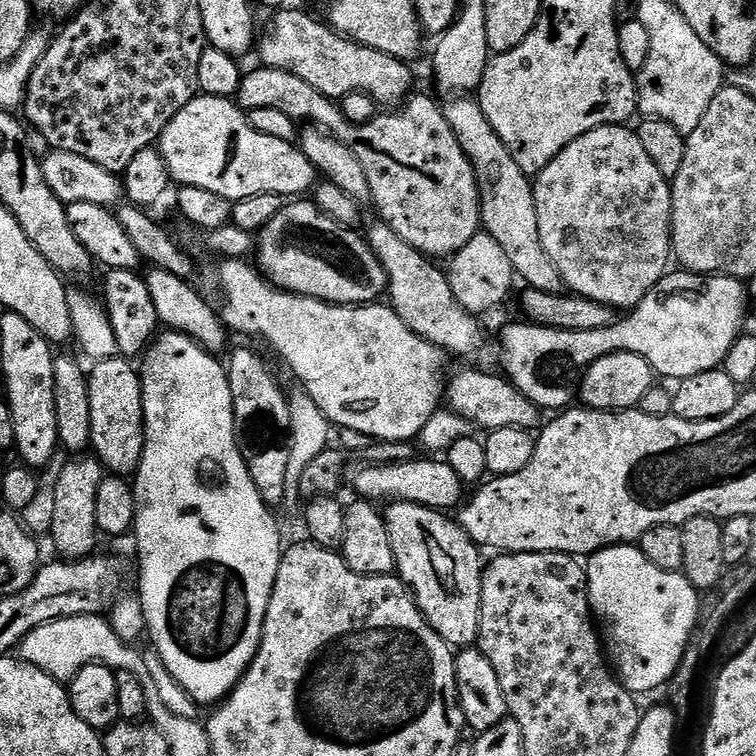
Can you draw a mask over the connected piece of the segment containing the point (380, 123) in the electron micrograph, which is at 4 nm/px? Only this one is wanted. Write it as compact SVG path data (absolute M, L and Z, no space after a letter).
M256 66L253 72L245 71L241 75L240 89L236 91L234 100L245 113L263 108L282 110L282 114L286 114L291 120L314 124L330 133L338 142L350 146L368 175L372 204L380 207L379 219L384 220L394 230L394 234L398 234L398 238L410 242L410 246L417 248L424 256L451 258L481 231L478 182L470 158L466 158L458 138L454 138L450 122L446 122L443 107L439 103L436 105L428 96L416 95L409 95L395 110L381 111L364 124L352 124L344 117L337 101L310 86L310 82L302 82L298 74Z

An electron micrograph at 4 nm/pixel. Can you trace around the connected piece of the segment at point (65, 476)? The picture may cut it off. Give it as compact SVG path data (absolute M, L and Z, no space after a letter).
M80 454L69 459L68 465L59 475L58 484L54 486L54 522L50 529L50 539L56 547L55 555L66 560L82 560L85 556L91 556L97 551L96 536L98 529L94 518L96 498L98 498L98 486L102 486L106 475L106 469L95 455Z

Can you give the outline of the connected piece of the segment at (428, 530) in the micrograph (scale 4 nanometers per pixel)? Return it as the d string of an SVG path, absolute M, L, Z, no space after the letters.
M406 500L392 502L384 512L384 521L390 530L390 546L394 546L395 575L408 585L416 605L422 610L426 622L453 649L473 647L480 638L480 603L482 602L481 549L461 530L455 519L447 520L443 511L411 504Z

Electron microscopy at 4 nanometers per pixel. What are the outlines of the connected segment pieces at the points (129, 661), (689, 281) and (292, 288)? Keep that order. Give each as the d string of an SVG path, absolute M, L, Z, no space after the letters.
M103 615L75 616L38 626L19 643L18 656L61 682L72 681L78 670L91 664L104 664L116 672L130 671L138 677L147 677L143 655L139 651L136 653L134 649L136 648L131 643L123 641L114 632Z
M672 270L660 279L658 286L654 286L650 294L646 294L646 298L642 298L642 302L638 302L636 308L625 315L628 316L625 320L624 317L617 319L611 328L575 332L544 328L541 324L531 322L508 324L500 336L500 364L504 367L503 375L541 410L567 409L577 395L582 370L598 358L615 352L629 352L646 358L657 377L665 376L671 382L694 378L694 374L721 367L726 354L730 354L730 346L734 346L734 342L745 331L744 311L748 308L748 296L744 293L744 287L745 281L734 276L698 276L694 272Z
M307 199L285 203L281 212L260 229L254 240L254 257L263 276L275 288L325 300L328 304L370 304L385 295L388 279L382 262L359 231L334 222Z

